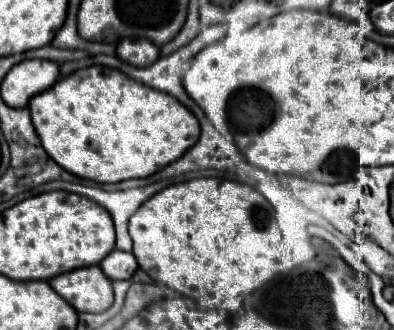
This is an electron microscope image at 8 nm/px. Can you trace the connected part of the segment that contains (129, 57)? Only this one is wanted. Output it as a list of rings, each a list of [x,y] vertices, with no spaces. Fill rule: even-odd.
[[[120,40],[116,46],[116,56],[134,66],[150,66],[160,58],[160,48],[150,40]]]

